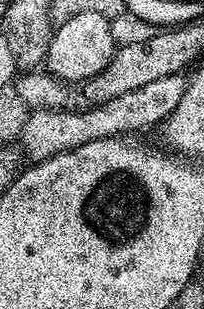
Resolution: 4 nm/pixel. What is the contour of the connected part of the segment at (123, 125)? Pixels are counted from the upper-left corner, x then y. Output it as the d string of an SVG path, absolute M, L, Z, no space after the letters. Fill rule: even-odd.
M185 73L173 74L164 76L164 80L152 80L152 84L132 88L132 92L124 92L124 96L116 96L104 105L89 110L36 110L28 114L20 127L20 133L29 161L43 162L46 158L62 154L80 144L88 144L92 140L128 136L133 132L142 132L138 130L146 130L149 126L161 127L172 108L180 104L180 96L184 96L187 81Z

